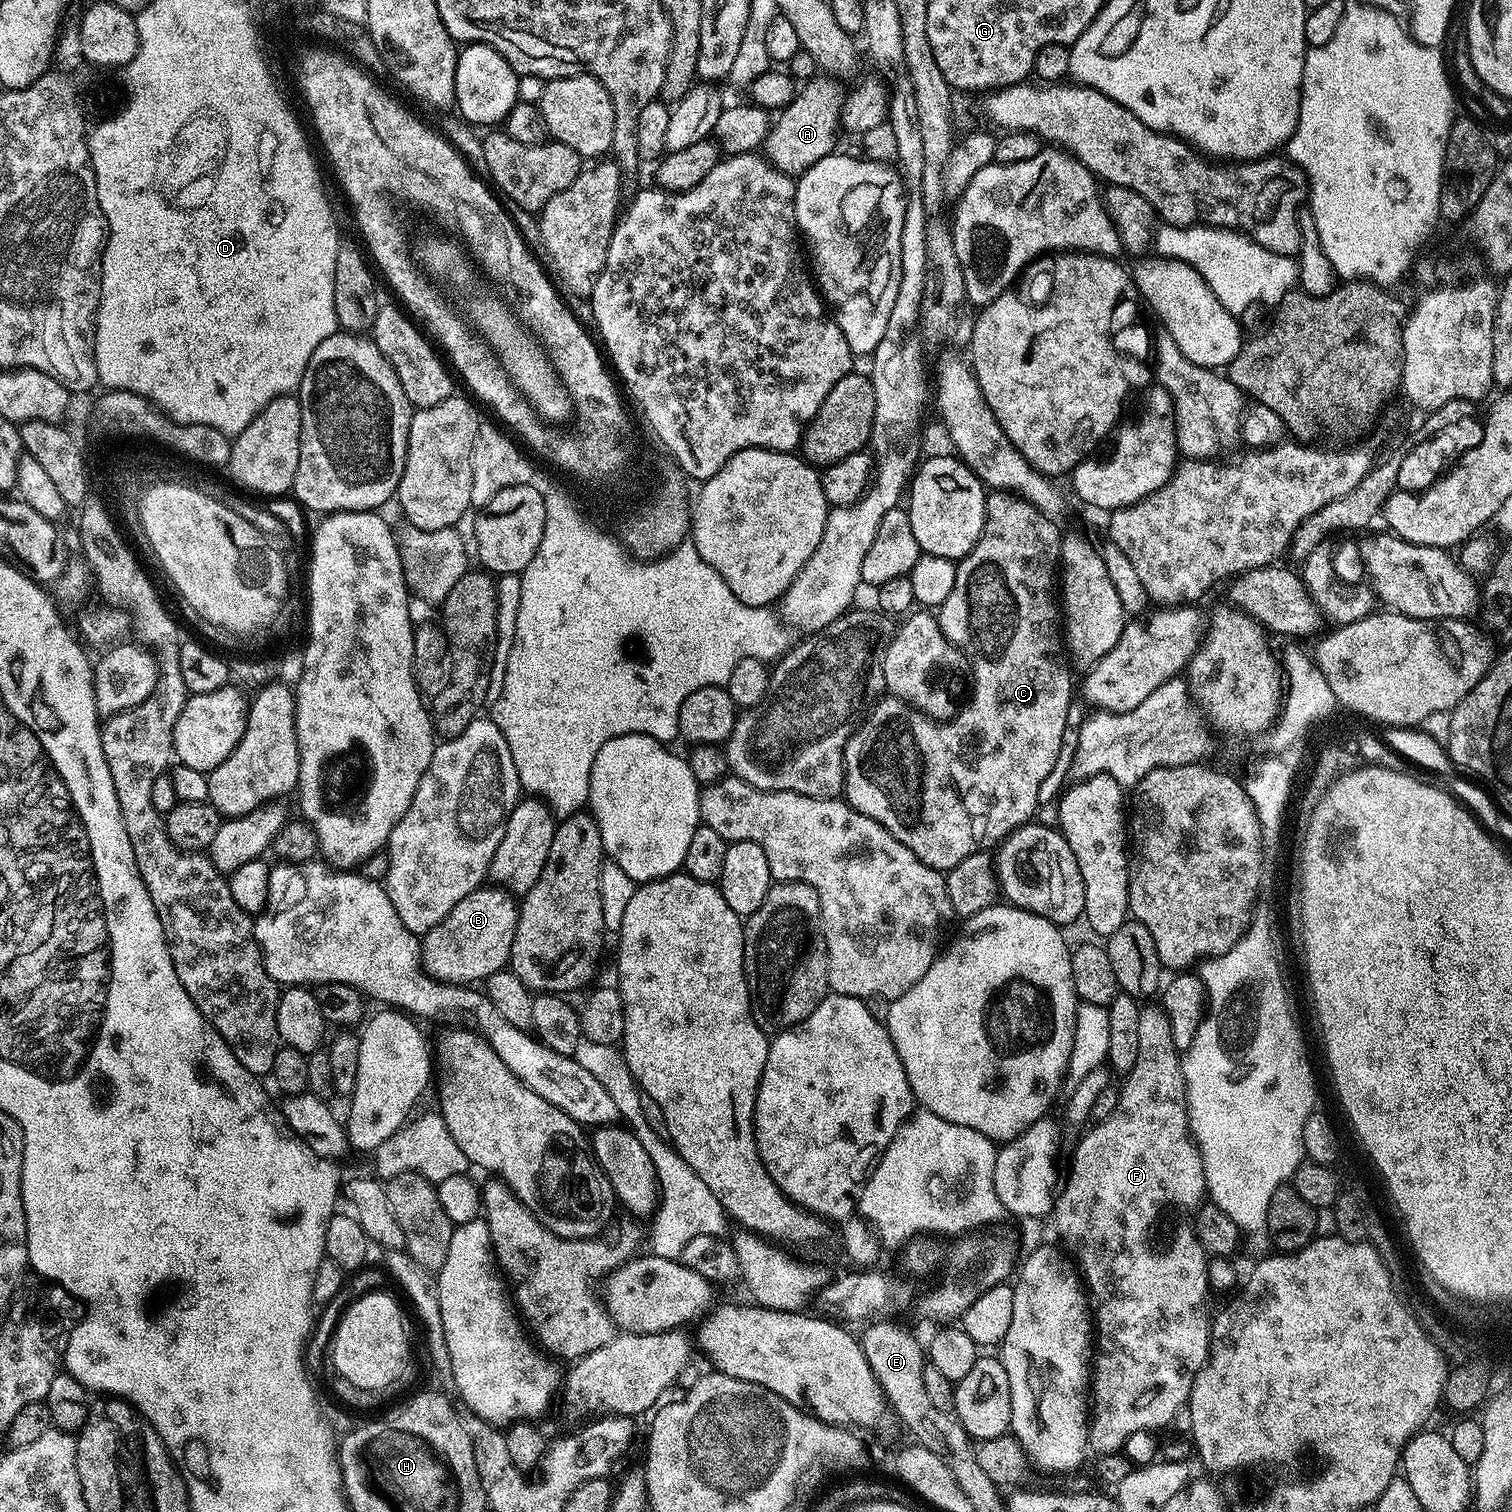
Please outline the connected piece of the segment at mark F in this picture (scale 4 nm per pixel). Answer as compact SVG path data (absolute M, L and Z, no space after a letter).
M1141 1007L1140 1013L1138 1014L1138 1059L1134 1061L1134 1070L1130 1070L1126 1073L1123 1080L1124 1085L1119 1085L1118 1088L1120 1093L1120 1105L1116 1107L1114 1114L1110 1114L1105 1120L1095 1121L1095 1123L1091 1125L1093 1128L1077 1142L1076 1161L1073 1162L1072 1169L1068 1172L1068 1181L1066 1181L1066 1179L1063 1181L1062 1187L1059 1189L1058 1195L1055 1197L1054 1207L1054 1217L1056 1216L1056 1232L1062 1239L1064 1239L1065 1245L1063 1244L1063 1247L1074 1257L1075 1263L1078 1265L1079 1271L1082 1273L1083 1279L1086 1281L1087 1291L1090 1293L1091 1299L1094 1301L1094 1344L1098 1351L1094 1356L1094 1375L1090 1380L1090 1423L1088 1425L1088 1446L1093 1453L1096 1451L1096 1454L1099 1454L1100 1456L1110 1456L1119 1453L1121 1449L1123 1449L1126 1438L1130 1438L1130 1434L1152 1432L1153 1430L1157 1430L1156 1428L1168 1428L1169 1425L1171 1425L1173 1418L1178 1416L1178 1408L1188 1402L1188 1395L1190 1394L1192 1383L1198 1374L1198 1370L1208 1360L1208 1341L1210 1339L1210 1316L1207 1316L1207 1314L1204 1313L1204 1299L1207 1298L1208 1292L1210 1293L1210 1281L1208 1278L1210 1264L1206 1259L1204 1247L1202 1247L1202 1245L1196 1240L1196 1230L1194 1227L1194 1210L1199 1208L1206 1200L1204 1163L1200 1157L1200 1152L1196 1149L1196 1141L1192 1139L1188 1131L1188 1099L1186 1098L1186 1082L1184 1081L1182 1052L1181 1049L1174 1046L1174 1038L1170 1034L1170 1018L1166 1018L1163 1007Z

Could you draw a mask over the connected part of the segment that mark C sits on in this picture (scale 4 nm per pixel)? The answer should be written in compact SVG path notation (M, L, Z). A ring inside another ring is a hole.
M992 490L987 493L984 502L984 515L984 529L980 535L980 541L963 560L957 563L954 588L950 590L950 596L946 598L946 602L942 602L938 609L942 634L947 636L952 644L960 645L970 661L970 672L974 677L970 684L970 699L951 720L937 722L929 716L923 716L919 710L911 708L909 704L904 703L897 696L885 695L885 700L878 701L873 706L872 713L868 717L865 715L859 721L856 731L852 733L844 747L843 799L855 812L861 812L874 818L874 822L878 822L886 831L894 834L894 838L898 838L898 842L902 842L910 850L914 850L914 854L918 854L918 858L922 862L926 862L926 866L932 867L936 864L936 869L943 872L952 869L952 860L960 863L975 852L991 849L991 844L993 846L999 845L1011 832L1015 832L1017 828L1021 828L1023 824L1029 823L1035 817L1032 815L1035 814L1036 808L1040 804L1038 788L1046 780L1051 767L1055 764L1055 759L1058 758L1059 748L1063 742L1063 732L1069 727L1068 709L1074 704L1074 700L1072 700L1073 669L1070 667L1070 660L1066 655L1066 640L1062 635L1062 608L1058 603L1057 593L1054 591L1054 585L1058 580L1060 541L1062 539L1062 532L1056 529L1057 521L1042 510L1035 508L1024 497L1017 496L1015 492L1001 490ZM944 776L948 780L952 778L952 782L936 786L944 780Z

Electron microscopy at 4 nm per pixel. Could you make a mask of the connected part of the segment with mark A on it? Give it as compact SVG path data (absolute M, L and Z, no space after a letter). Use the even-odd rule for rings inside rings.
M824 74L808 80L793 97L791 104L786 105L771 121L762 152L768 163L780 172L796 178L810 166L814 166L814 162L833 155L836 131L841 131L842 128L841 113L844 111L846 97L846 88L836 80L839 79Z

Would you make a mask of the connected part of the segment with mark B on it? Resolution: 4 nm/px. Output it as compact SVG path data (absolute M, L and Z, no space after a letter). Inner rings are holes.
M499 886L475 888L446 914L446 918L442 918L442 922L438 922L438 926L423 933L420 962L424 971L441 984L461 986L475 985L487 980L490 974L505 971L512 959L517 911L513 893Z

